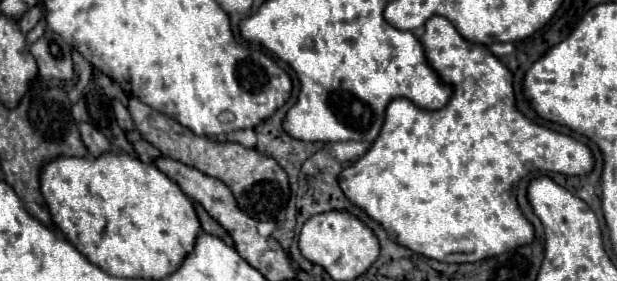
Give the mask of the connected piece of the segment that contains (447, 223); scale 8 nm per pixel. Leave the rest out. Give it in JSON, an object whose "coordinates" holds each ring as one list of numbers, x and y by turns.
{"coordinates":[[432,16,426,26,424,26,424,34,422,34,422,44,424,44,424,50,426,50,426,58,430,62,430,66,442,76,442,80,446,84,452,84,454,86,454,94,450,98,450,102,440,108,440,110,422,110,422,108,416,108,408,98,396,98,390,102,388,110,386,110,386,120,384,120,384,128,378,136,378,140,372,144,372,148,356,162,352,162,342,174,340,174,340,186,344,190,344,194,358,206,362,208,370,218,374,218,376,222,380,222,386,230,394,232,398,236,398,244,418,252,418,254,424,254,428,258,434,258,434,260,440,260,440,262,478,262,478,260,484,260,484,258,492,258,492,256,498,256,502,252,508,252,508,250,514,250,514,248,520,248,520,246,526,246,534,240,534,226,524,218,522,210,518,208,518,202,514,198,514,186,516,182,526,176,528,172,534,172,534,170,554,170,554,172,564,172,564,174,570,174,570,176,584,176,584,174,590,174,592,168,594,168,594,156,592,156,592,150,580,142,580,140,574,140,570,136,564,136,560,132,552,132,544,126,538,126,534,124,532,120,528,120,518,108,516,108,516,96,514,96,514,88,512,88,512,72,506,68,506,64,496,58,486,46,482,44,474,44,474,42,468,42,466,38,462,38,458,34,458,30,454,28,454,24,444,18,444,16]]}

